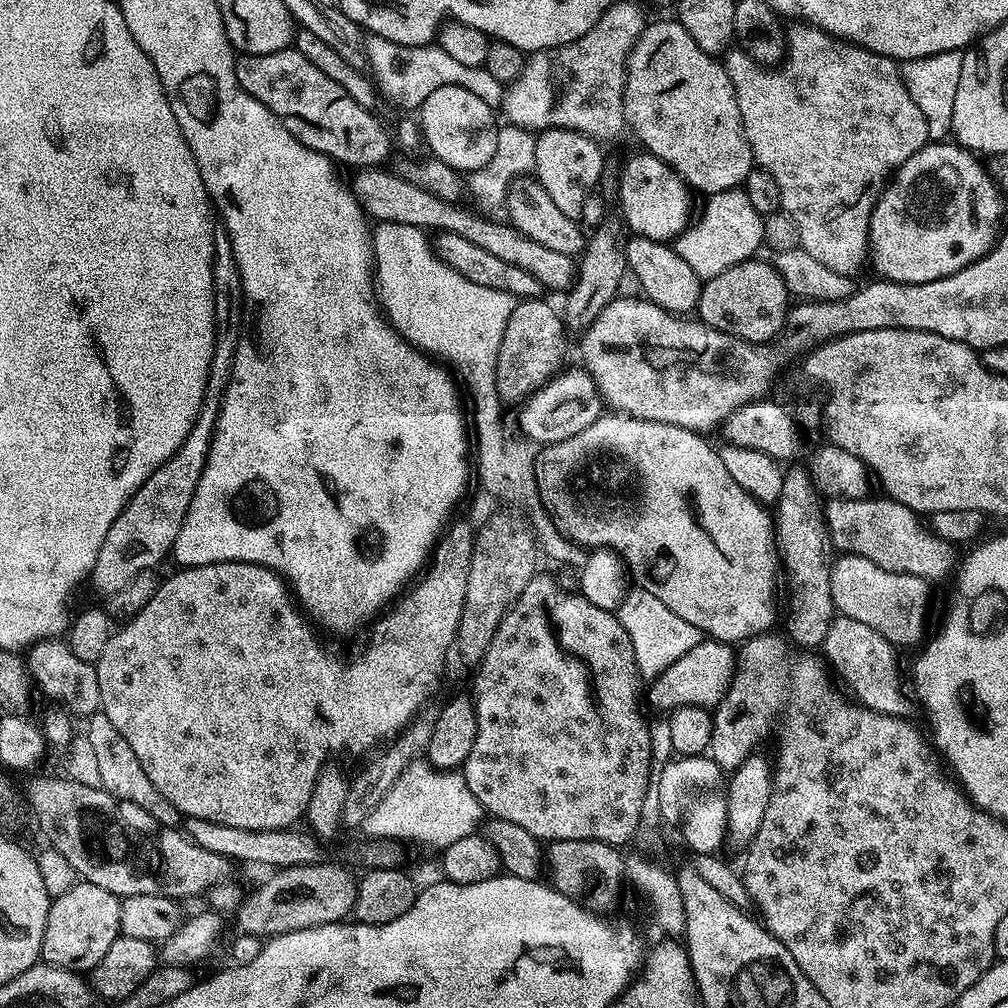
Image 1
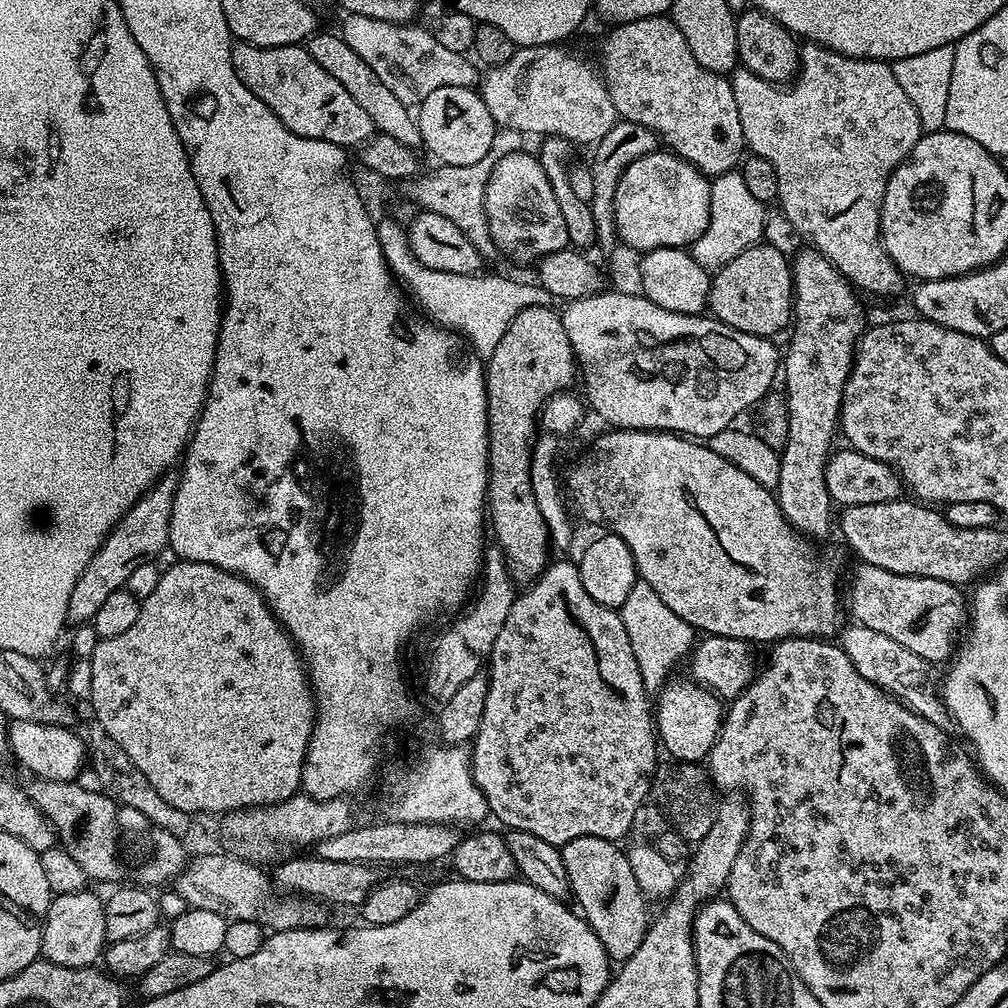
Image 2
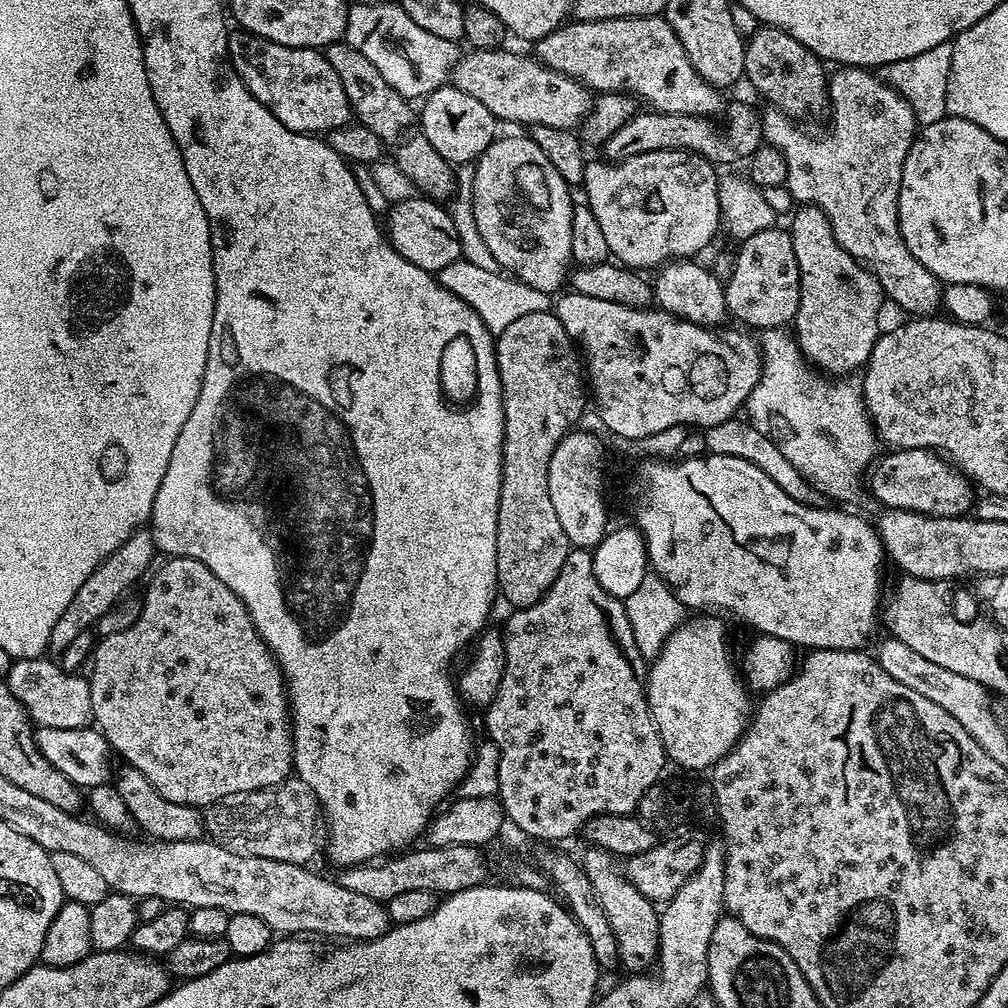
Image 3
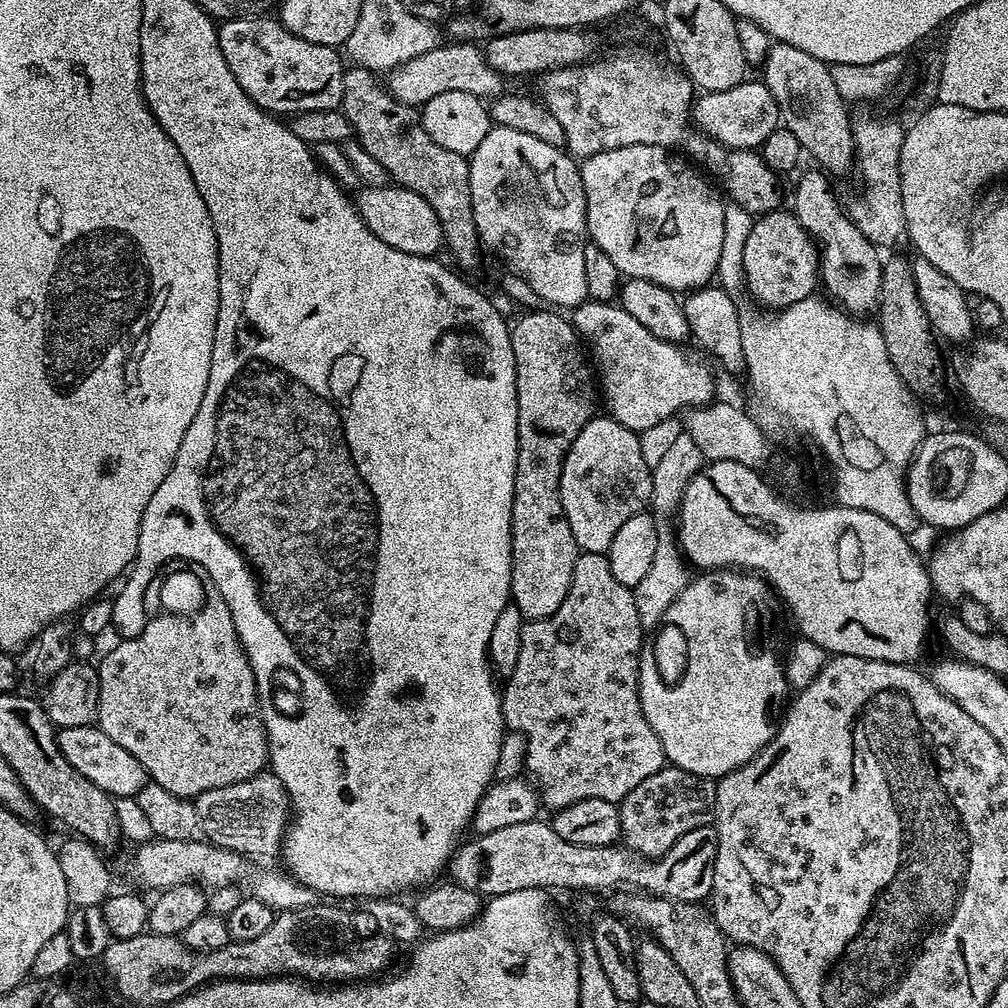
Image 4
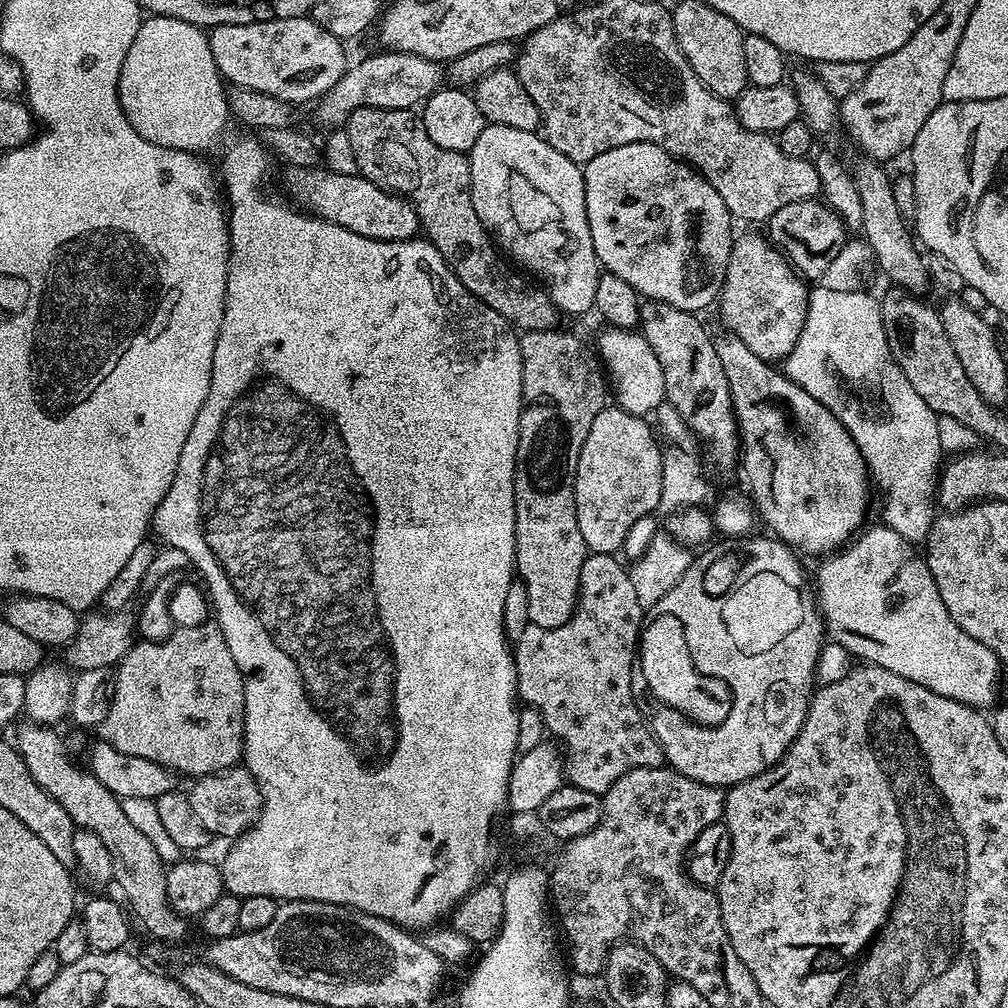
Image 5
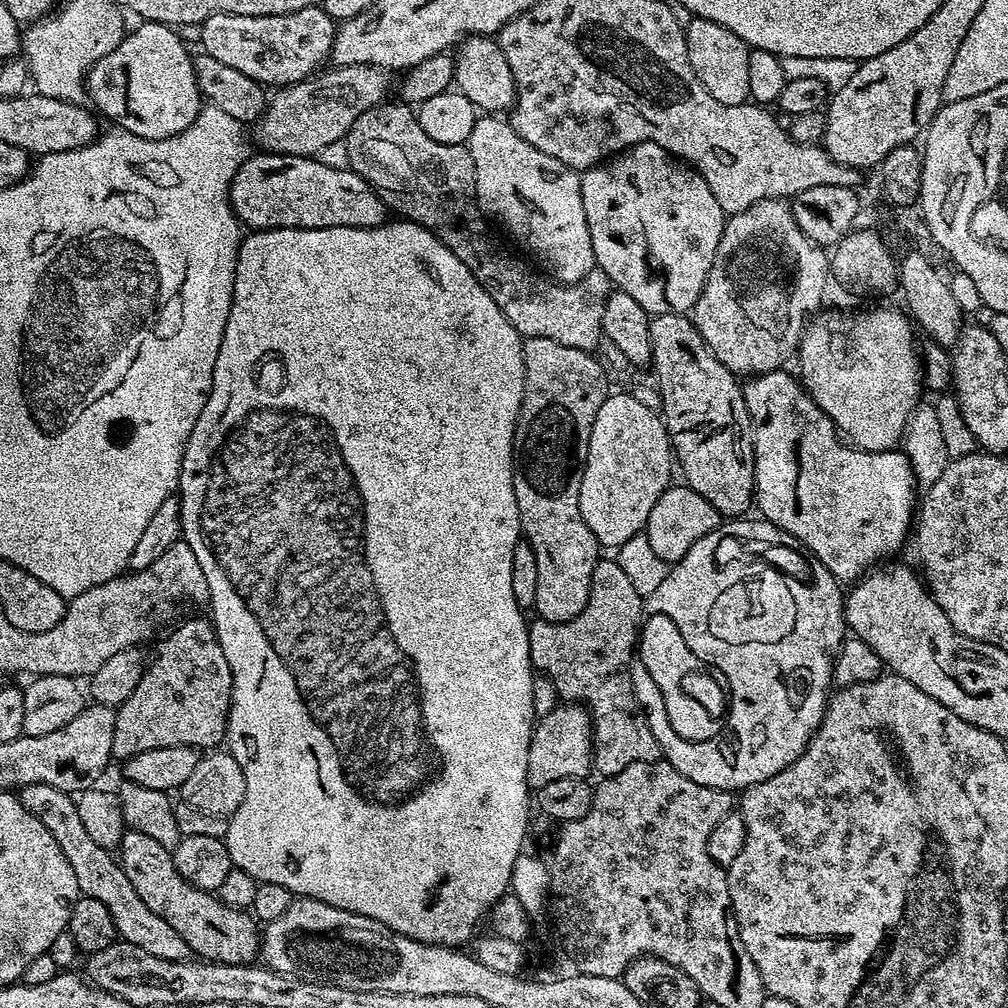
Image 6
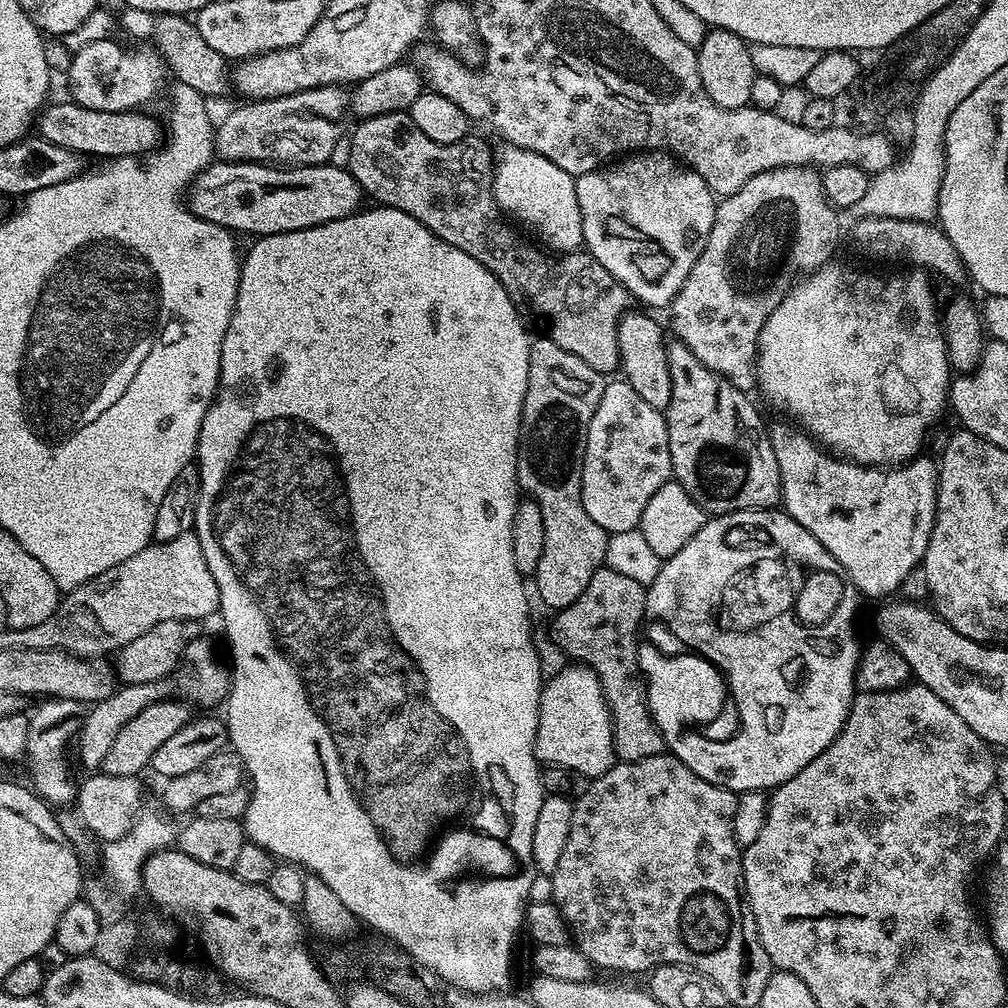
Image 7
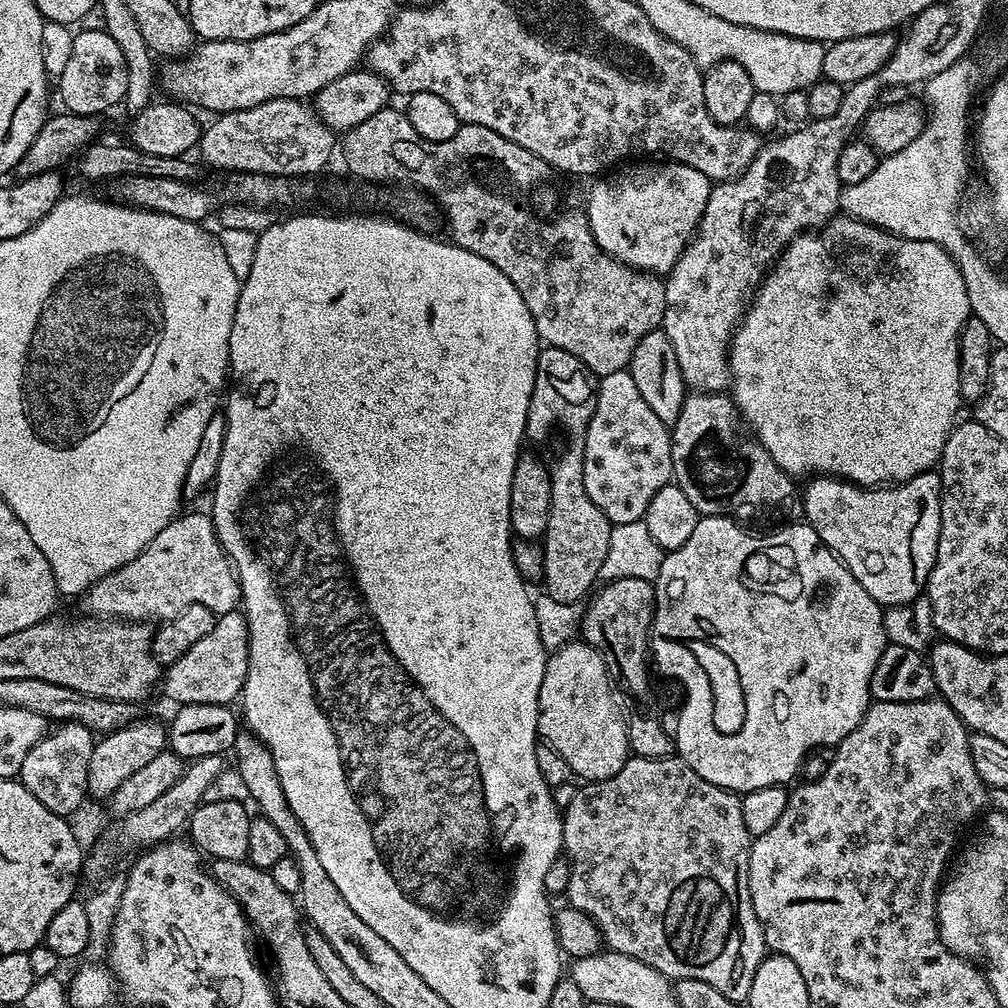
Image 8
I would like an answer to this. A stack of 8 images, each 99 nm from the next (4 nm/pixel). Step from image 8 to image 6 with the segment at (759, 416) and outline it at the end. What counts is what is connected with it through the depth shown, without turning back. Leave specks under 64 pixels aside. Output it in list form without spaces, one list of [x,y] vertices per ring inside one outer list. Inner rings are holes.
[[[872,308],[853,316],[839,316],[836,312],[829,316],[817,315],[800,338],[798,379],[804,391],[832,419],[837,433],[853,448],[861,448],[864,452],[893,451],[903,441],[908,420],[921,403],[922,368],[918,363],[917,333],[913,321],[901,312],[892,308]]]

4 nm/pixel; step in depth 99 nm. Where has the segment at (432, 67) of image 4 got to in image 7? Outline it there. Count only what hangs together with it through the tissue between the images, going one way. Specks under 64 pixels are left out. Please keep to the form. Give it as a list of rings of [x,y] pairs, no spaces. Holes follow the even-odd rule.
[[[335,84],[269,100],[244,102],[221,124],[219,121],[215,125],[215,155],[220,160],[277,166],[327,164],[338,138],[345,135],[344,115],[348,116],[349,112],[349,93]]]

